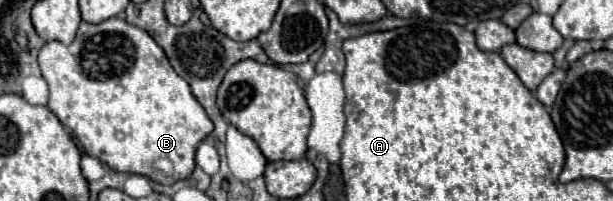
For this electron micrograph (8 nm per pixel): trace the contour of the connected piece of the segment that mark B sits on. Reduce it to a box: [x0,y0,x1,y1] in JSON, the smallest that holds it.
[39,18,213,184]

